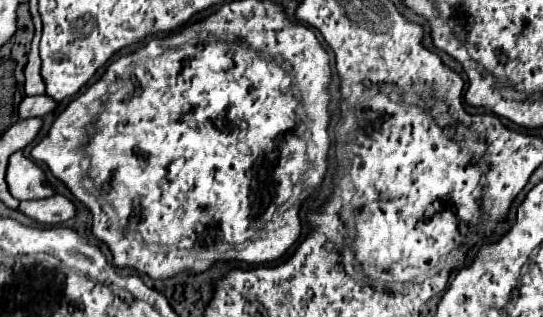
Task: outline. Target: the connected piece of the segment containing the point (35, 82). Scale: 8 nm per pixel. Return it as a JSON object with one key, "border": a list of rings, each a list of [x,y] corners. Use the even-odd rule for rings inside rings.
{"border":[[[35,25],[35,37],[31,43],[29,51],[29,63],[25,67],[25,95],[43,95],[45,93],[45,83],[41,79],[41,59],[39,59],[39,37],[41,37],[41,25]]]}

